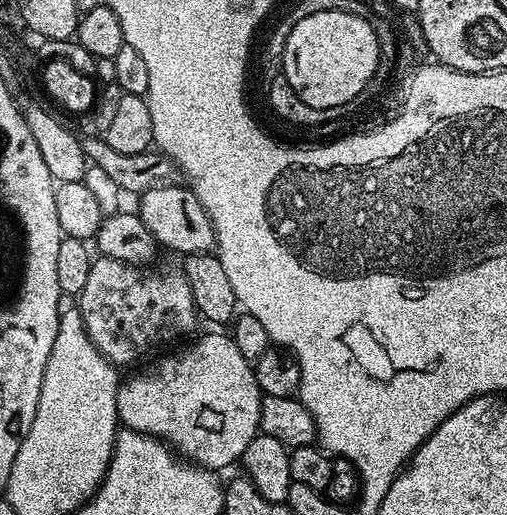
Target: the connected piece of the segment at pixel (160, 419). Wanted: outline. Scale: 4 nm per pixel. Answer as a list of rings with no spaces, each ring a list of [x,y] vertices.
[[[222,330],[212,331],[216,332],[210,332],[195,344],[164,357],[147,372],[131,380],[123,379],[116,394],[116,410],[122,428],[154,436],[169,445],[179,457],[204,468],[219,470],[229,464],[237,465],[244,450],[248,450],[248,442],[259,435],[263,394],[256,382],[253,363],[240,354],[233,335],[226,333],[225,336]]]

